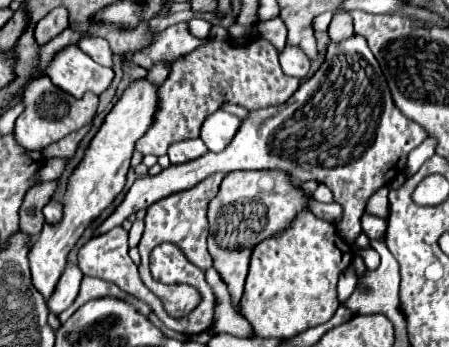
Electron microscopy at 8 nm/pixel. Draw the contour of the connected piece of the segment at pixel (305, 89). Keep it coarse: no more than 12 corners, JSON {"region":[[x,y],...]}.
{"region":[[355,34],[227,150],[137,178],[95,234],[215,172],[323,182],[347,244],[425,130]]}

